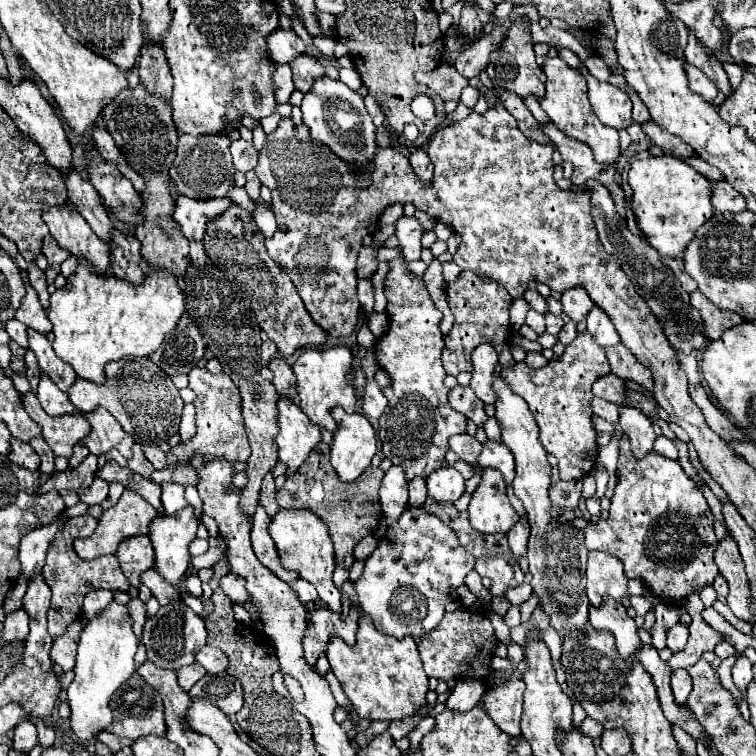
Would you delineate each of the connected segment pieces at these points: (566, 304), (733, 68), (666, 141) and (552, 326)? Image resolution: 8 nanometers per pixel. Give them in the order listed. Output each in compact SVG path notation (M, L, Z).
M573 287L573 289L567 289L561 297L561 303L563 303L563 311L575 321L579 323L581 319L585 319L585 315L589 313L589 309L593 307L593 301L591 297L585 293L585 289L581 287Z
M725 62L723 68L726 71L731 87L735 90L742 81L743 68L735 63Z
M647 121L641 125L643 131L649 135L649 139L661 147L665 151L665 155L671 155L671 157L689 157L689 155L695 155L693 149L689 149L689 145L685 145L677 135L673 133L667 133L665 129L661 129L657 123L653 121Z
M545 313L545 321L547 321L547 333L551 333L551 335L559 335L559 331L561 331L561 327L563 327L563 321L561 321L561 317L559 315L553 315L553 313Z

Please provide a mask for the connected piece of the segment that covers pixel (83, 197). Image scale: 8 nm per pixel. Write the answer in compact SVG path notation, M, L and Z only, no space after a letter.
M75 169L67 171L65 187L67 187L67 199L77 207L77 211L85 217L85 221L91 225L91 229L109 243L109 231L111 231L111 221L107 217L105 207L101 205L101 199L93 185L85 181L81 175L77 175Z

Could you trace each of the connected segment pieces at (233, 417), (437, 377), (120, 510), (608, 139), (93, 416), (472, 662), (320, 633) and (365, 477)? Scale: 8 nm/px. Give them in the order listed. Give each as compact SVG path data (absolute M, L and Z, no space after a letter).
M193 367L189 373L189 387L197 393L195 399L195 411L197 411L197 433L195 437L179 447L173 447L167 455L167 467L171 467L175 461L185 461L195 453L201 453L205 461L213 457L227 457L229 461L247 461L251 453L251 445L245 433L245 421L241 413L241 395L235 383L227 373L209 373L205 367Z
M403 259L389 261L389 273L385 279L385 297L387 297L387 317L389 317L389 327L385 335L377 341L377 363L381 369L385 369L391 377L391 387L383 389L385 397L389 399L389 407L383 411L379 417L379 439L383 445L383 455L393 461L393 465L405 467L405 477L407 481L413 479L415 475L427 477L431 471L441 469L447 465L445 453L449 451L447 439L453 433L465 433L465 415L451 409L447 401L449 389L445 387L445 369L441 365L441 351L443 351L443 335L439 331L439 321L441 321L441 311L435 309L425 283L421 277L415 277Z
M125 489L123 495L121 495L121 499L117 501L117 505L113 505L107 511L103 511L103 515L99 519L99 525L97 525L93 537L77 539L73 543L73 549L75 549L75 553L81 559L93 559L93 557L101 557L101 555L115 553L117 547L119 547L119 543L123 539L133 537L133 535L141 535L141 533L149 533L149 523L153 521L155 515L157 515L157 509L153 505L149 505L141 495L131 493L129 489Z
M547 57L543 63L543 73L547 75L547 91L545 97L539 99L539 105L547 113L547 117L557 125L559 131L563 131L567 137L573 137L585 145L589 145L595 153L595 159L599 163L615 163L621 149L619 149L619 133L617 129L611 129L595 117L593 107L587 99L587 85L585 79L577 69L571 69L561 57Z
M95 407L89 413L83 413L91 425L91 433L83 439L83 445L89 447L93 455L107 453L109 449L117 449L125 459L131 457L131 445L135 443L129 433L121 429L117 419L103 407Z
M457 609L457 611L445 613L439 627L433 629L433 633L421 637L417 647L423 659L425 673L429 677L445 679L449 687L453 687L459 677L475 677L481 681L489 681L493 677L491 657L493 657L493 649L497 647L497 637L485 613L483 617L479 611L473 611L473 609Z
M319 605L307 623L305 635L303 635L303 649L305 649L305 659L315 665L317 657L325 651L325 645L331 635L341 637L347 645L355 641L357 633L357 619L359 619L359 609L351 607L347 617L341 613L335 613L327 609L325 605Z
M319 443L313 453L309 453L307 461L297 469L295 473L287 475L285 485L277 491L277 503L279 507L307 507L315 511L329 527L333 545L335 545L335 561L339 567L349 569L355 561L353 547L363 539L365 535L375 533L379 521L381 521L381 501L379 501L379 487L381 487L383 471L379 467L367 467L359 479L353 483L345 483L337 477L333 471L333 465L329 461L329 445Z

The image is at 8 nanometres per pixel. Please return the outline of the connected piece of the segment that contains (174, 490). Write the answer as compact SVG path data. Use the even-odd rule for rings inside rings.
M163 483L163 493L161 493L161 503L165 509L165 515L173 515L175 511L187 507L187 501L183 497L185 487L179 483Z

